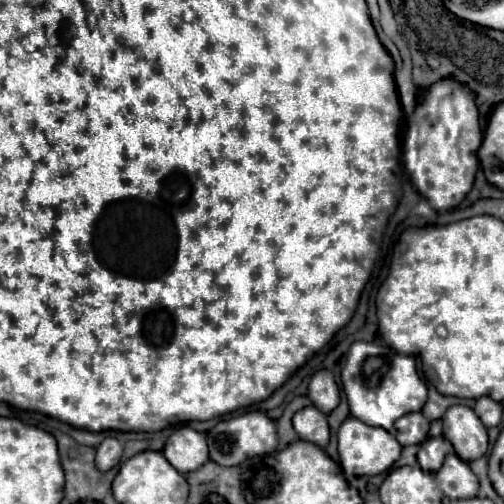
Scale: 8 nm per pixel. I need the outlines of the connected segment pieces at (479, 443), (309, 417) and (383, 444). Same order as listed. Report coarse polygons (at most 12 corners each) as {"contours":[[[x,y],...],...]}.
{"contours":[[[467,406],[445,412],[443,436],[465,462],[487,452],[487,428]],[[315,406],[299,410],[293,426],[301,440],[329,444],[327,416]],[[349,416],[341,424],[345,476],[389,470],[401,444]]]}

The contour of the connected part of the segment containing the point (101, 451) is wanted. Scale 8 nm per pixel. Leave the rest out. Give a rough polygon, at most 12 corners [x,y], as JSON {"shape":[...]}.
{"shape":[[113,436],[99,444],[95,466],[111,470],[121,460],[119,440]]}

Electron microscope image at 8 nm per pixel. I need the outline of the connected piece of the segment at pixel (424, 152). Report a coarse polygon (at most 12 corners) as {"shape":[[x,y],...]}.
{"shape":[[437,82],[409,117],[405,168],[433,210],[469,194],[479,112]]}

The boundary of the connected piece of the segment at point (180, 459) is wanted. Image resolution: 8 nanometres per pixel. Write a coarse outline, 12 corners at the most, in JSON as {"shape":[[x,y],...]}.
{"shape":[[183,426],[163,454],[177,472],[209,460],[205,434]]}

